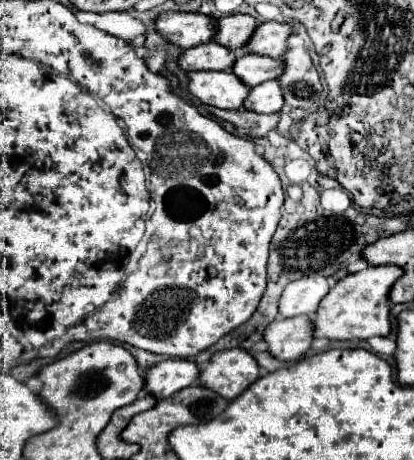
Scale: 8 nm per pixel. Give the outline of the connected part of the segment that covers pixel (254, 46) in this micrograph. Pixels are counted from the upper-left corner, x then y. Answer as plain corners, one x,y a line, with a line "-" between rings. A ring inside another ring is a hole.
277,21
259,23
251,39
245,43
245,51
281,59
283,53
287,51
287,39
291,33
293,33
291,25
285,25
285,23
277,23

